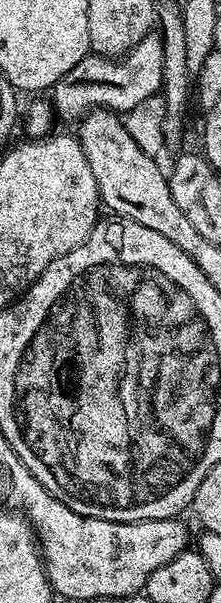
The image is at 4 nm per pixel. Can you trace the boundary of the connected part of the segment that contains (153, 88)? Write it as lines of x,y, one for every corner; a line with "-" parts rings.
150,31
144,39
121,58
113,56
96,56
87,54
83,60
76,62
60,82
56,82
52,89
52,103
54,111
66,120
81,121
87,112
95,108
107,108
110,112
125,114
132,110
132,106
140,106
144,98
156,96
162,92
162,71
164,70
164,46
161,35
157,31

